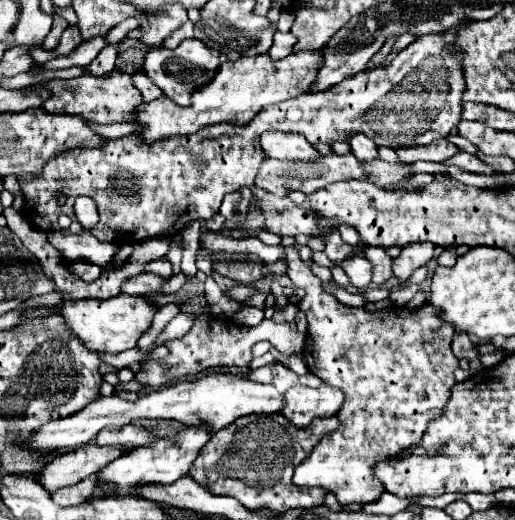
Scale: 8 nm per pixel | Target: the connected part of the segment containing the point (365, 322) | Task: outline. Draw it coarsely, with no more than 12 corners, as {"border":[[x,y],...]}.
{"border":[[285,251],[307,369],[345,393],[293,473],[339,503],[441,415],[459,359],[433,307],[339,303]]}

